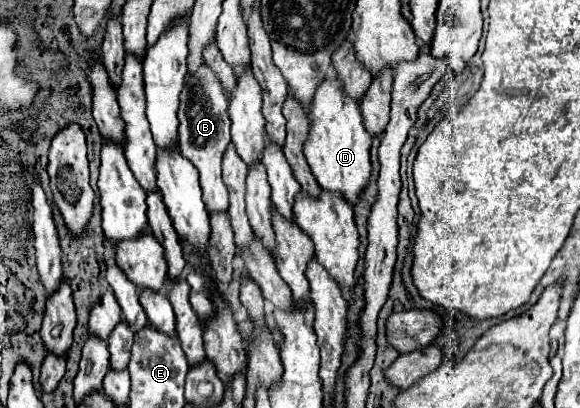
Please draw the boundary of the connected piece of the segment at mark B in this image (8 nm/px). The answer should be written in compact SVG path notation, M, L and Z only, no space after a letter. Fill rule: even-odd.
M204 64L202 70L192 78L186 78L180 102L180 154L188 158L200 172L200 186L204 194L204 204L210 214L228 212L228 190L222 182L222 154L230 146L230 118L228 118L228 100L220 90L220 82L214 72Z

